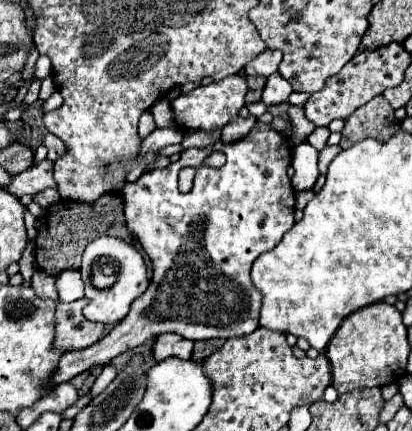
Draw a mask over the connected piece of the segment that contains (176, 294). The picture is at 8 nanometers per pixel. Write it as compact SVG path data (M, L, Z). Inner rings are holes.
M258 122L250 134L238 142L214 142L204 148L188 148L182 152L180 160L170 164L168 168L156 168L146 172L138 182L126 182L122 188L124 212L128 228L138 236L146 254L152 260L152 280L148 290L132 302L128 316L116 324L102 340L92 344L90 348L66 352L62 354L56 372L50 380L52 386L70 382L74 376L90 370L92 366L104 366L120 352L132 350L144 344L158 334L174 332L188 340L210 340L210 338L242 338L252 334L260 326L260 306L262 294L254 286L250 278L250 268L254 260L272 250L282 236L294 226L294 198L296 192L286 174L292 160L292 144L290 140L274 130L270 124ZM222 150L226 154L226 164L222 168L208 168L204 160L214 152ZM184 166L192 166L196 170L194 186L190 192L182 194L178 190L178 172Z

